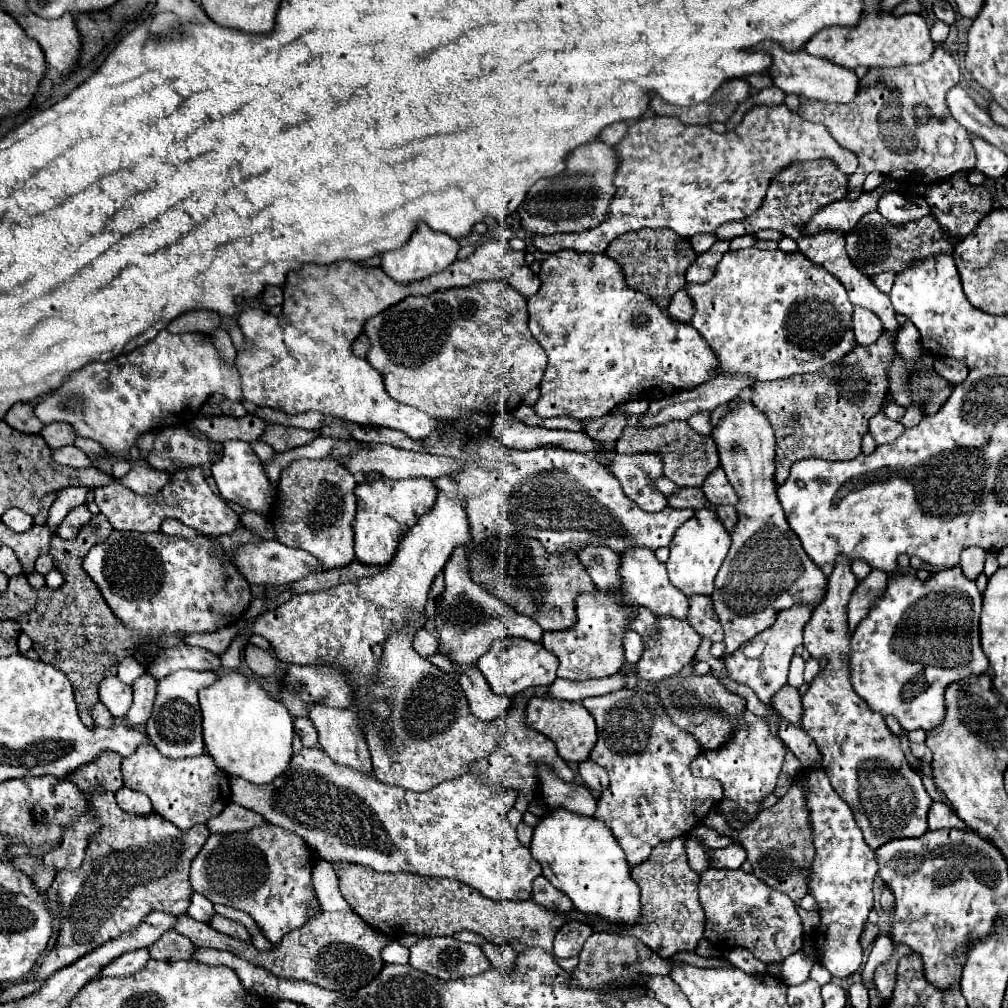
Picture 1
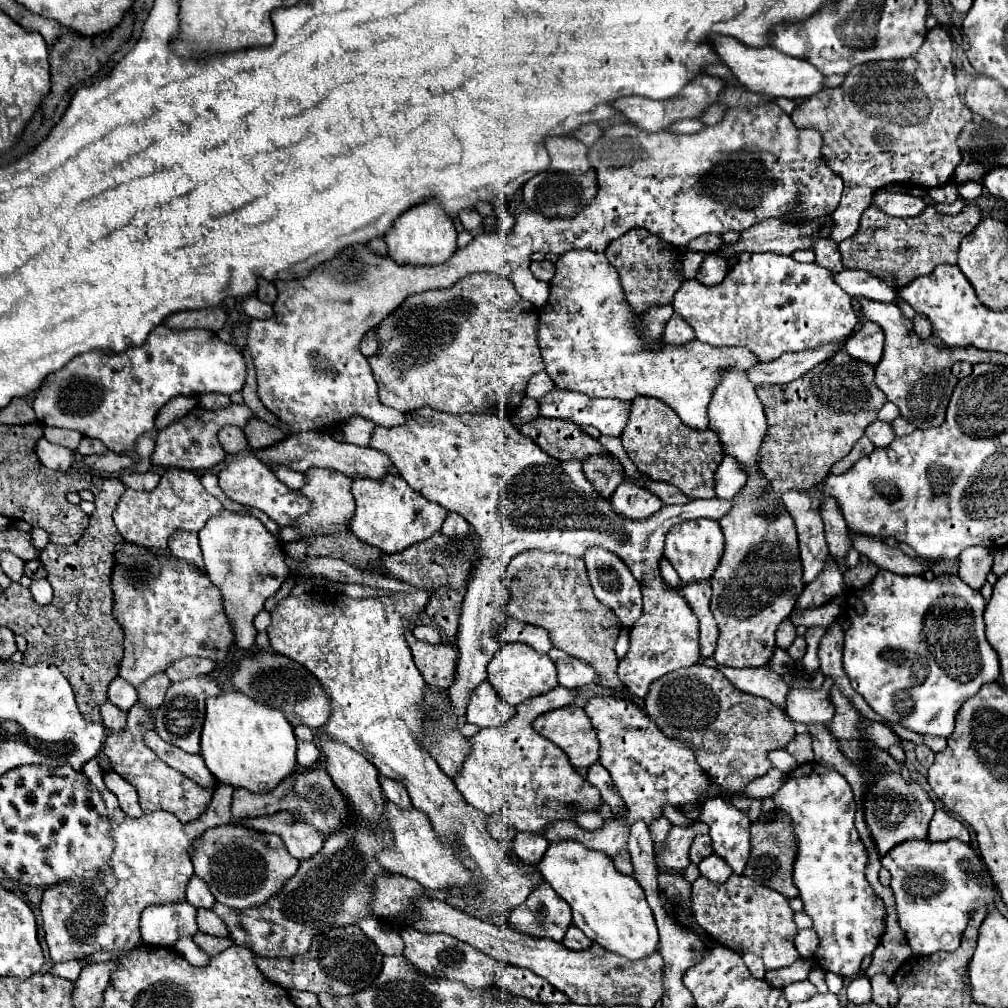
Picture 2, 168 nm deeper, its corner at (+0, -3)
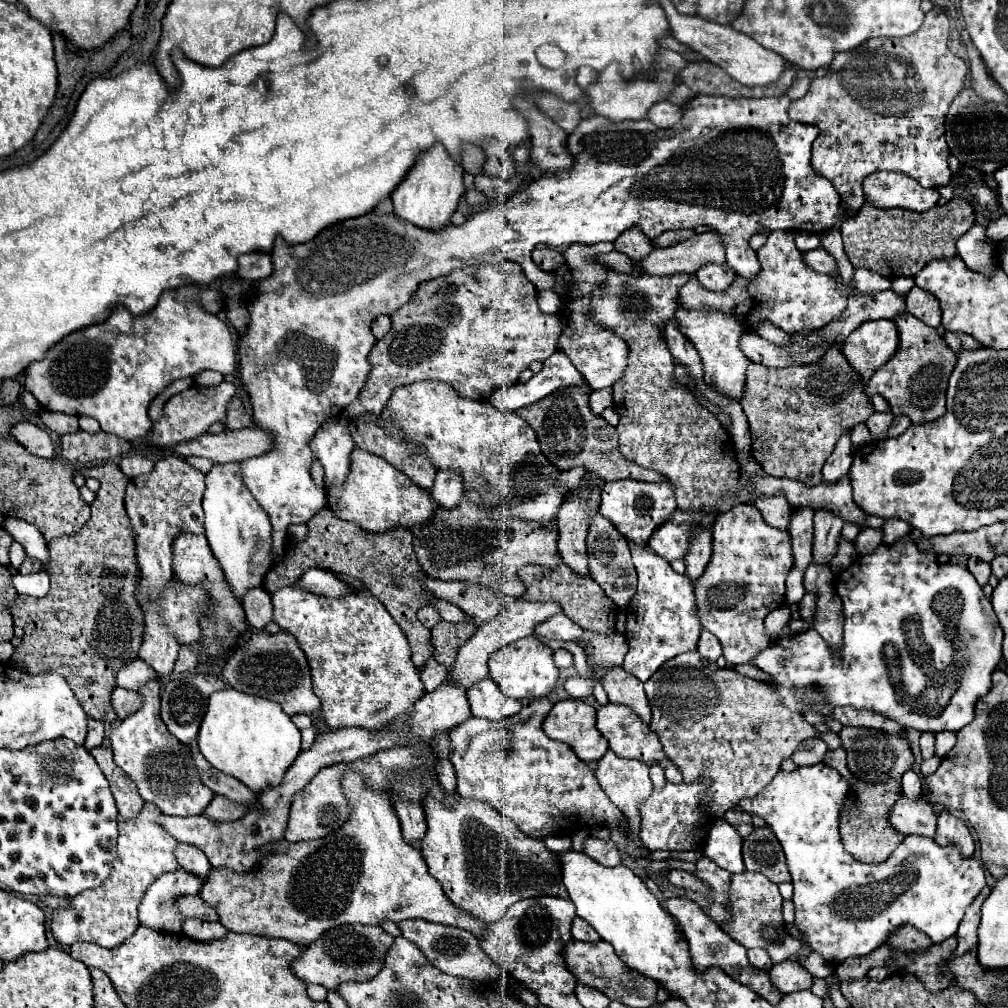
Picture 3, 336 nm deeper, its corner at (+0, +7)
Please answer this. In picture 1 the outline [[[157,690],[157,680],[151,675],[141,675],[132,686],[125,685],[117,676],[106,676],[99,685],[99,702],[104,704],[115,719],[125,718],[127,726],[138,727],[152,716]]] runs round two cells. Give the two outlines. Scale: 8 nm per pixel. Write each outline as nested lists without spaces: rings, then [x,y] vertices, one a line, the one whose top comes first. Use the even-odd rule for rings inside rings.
[[[141,675],[134,684],[133,689],[133,703],[125,715],[127,726],[138,727],[148,722],[152,716],[153,704],[155,701],[157,680],[151,675]]]
[[[106,676],[99,685],[99,702],[108,708],[115,719],[125,718],[133,703],[133,689],[117,676]]]

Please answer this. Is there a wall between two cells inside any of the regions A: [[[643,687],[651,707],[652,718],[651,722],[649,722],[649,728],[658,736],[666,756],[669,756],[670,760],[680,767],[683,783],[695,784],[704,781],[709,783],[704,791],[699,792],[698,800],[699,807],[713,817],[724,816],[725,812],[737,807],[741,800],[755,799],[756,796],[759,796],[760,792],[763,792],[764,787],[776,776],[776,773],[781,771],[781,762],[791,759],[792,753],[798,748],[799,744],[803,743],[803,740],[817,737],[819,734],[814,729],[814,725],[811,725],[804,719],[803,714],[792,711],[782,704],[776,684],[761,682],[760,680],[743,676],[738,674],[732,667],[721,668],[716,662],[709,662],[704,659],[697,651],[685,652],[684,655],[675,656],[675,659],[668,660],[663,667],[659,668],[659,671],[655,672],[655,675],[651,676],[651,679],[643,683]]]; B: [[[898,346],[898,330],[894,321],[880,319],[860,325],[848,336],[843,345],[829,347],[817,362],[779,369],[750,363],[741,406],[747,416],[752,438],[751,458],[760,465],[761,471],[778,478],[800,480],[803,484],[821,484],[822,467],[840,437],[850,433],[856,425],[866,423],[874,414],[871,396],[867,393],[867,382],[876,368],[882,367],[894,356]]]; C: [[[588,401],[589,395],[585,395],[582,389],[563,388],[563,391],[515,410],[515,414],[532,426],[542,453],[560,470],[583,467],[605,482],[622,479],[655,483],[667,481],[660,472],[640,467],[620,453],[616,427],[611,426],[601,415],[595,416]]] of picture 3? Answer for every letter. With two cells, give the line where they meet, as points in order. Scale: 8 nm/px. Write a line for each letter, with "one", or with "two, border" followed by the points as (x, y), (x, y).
A: one
B: two, border (840, 346), (845, 358), (866, 383)
C: one

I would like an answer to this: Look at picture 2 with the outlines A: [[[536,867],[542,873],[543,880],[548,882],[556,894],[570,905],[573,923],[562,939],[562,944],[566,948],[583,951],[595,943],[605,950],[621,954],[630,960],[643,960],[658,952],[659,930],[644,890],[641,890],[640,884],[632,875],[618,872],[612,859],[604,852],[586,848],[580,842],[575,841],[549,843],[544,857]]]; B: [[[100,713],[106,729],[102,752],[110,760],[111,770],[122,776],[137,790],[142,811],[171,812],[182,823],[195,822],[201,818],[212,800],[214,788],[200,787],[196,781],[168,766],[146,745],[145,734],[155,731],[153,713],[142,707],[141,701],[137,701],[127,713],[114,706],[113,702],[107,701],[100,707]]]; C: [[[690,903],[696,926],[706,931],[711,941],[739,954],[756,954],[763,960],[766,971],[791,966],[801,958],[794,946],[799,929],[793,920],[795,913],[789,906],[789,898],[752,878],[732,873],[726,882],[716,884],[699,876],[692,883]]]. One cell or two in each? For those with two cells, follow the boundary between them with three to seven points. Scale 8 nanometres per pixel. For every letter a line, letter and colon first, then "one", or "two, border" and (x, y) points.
A: two, border (572, 923), (583, 932), (593, 942)
B: two, border (127, 712), (126, 723), (121, 729), (106, 732)
C: one

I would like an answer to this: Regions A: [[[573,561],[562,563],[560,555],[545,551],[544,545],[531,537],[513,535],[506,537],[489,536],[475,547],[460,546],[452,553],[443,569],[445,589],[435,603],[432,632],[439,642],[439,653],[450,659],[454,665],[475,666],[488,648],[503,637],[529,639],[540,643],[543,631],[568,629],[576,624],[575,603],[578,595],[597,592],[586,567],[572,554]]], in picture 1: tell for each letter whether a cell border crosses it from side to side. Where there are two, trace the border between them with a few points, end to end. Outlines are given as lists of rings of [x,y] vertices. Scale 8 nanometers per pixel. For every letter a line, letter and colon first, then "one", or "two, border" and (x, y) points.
A: two, border (470, 548), (466, 553), (467, 573), (470, 578), (517, 612), (529, 616), (543, 630)

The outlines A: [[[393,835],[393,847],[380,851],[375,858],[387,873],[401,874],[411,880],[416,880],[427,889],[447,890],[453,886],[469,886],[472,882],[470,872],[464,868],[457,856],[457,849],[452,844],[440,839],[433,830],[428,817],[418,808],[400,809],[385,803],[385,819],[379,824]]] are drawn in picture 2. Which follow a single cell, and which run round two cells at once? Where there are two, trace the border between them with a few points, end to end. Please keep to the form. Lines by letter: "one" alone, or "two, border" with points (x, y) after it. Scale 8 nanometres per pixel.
A: one

